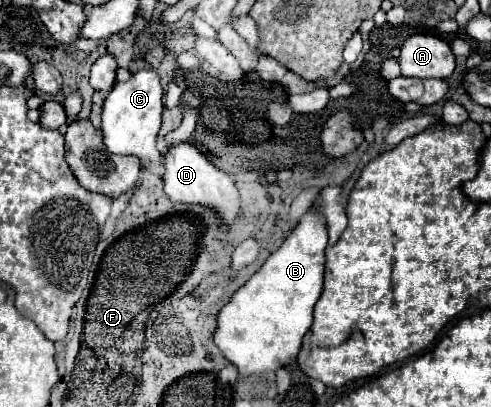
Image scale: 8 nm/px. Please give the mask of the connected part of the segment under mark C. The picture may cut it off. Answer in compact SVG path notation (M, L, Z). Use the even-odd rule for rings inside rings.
M142 69L134 73L128 81L116 83L102 105L102 139L110 153L114 155L136 155L142 161L160 163L162 155L156 149L156 135L160 129L162 105L162 85L160 77L152 69Z

